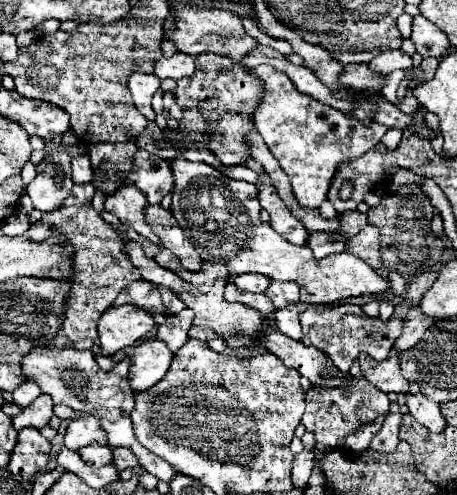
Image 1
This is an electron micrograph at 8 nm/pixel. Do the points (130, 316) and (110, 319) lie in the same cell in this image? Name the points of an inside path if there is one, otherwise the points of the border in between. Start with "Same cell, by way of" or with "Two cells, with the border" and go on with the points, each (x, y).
Same cell, by way of (120, 320)

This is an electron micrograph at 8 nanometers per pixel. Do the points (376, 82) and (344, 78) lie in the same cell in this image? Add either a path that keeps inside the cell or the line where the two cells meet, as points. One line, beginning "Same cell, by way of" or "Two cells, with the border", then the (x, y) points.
Same cell, by way of (360, 80)

